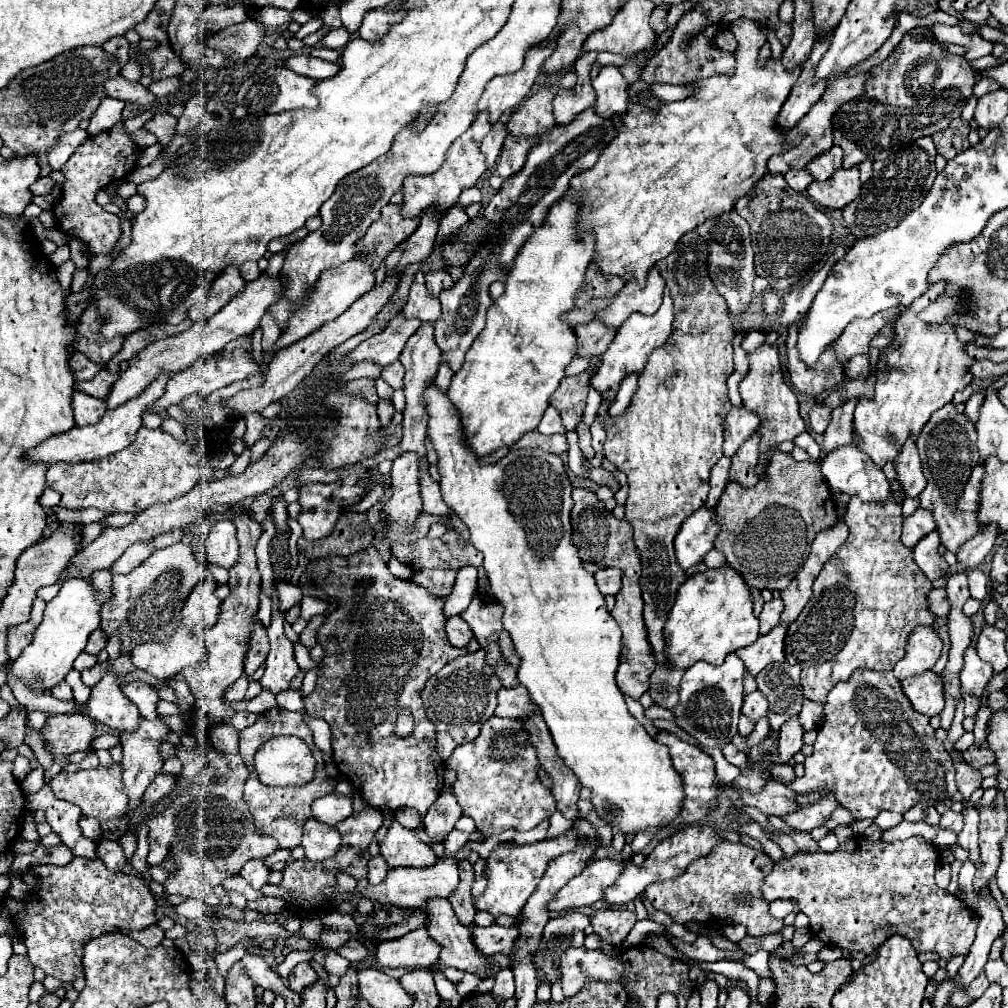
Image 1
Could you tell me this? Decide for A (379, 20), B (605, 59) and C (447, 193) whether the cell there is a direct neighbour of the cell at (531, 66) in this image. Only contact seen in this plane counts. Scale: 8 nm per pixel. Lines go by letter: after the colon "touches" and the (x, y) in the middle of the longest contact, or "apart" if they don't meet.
A: apart
B: apart
C: touches (487, 114)

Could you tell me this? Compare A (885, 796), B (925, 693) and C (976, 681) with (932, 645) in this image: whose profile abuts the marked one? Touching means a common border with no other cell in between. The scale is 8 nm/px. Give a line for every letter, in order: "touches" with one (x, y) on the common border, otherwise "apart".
A: touches (895, 676)
B: touches (916, 674)
C: apart

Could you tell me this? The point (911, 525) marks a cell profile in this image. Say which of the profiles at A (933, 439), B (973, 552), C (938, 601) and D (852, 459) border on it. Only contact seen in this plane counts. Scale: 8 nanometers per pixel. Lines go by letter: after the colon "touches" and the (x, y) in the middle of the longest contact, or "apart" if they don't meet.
A: touches (932, 514)
B: apart
C: apart
D: apart

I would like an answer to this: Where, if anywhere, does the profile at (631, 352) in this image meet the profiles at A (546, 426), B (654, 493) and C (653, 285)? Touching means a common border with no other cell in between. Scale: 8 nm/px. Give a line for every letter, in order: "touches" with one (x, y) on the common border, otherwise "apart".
A: apart
B: touches (654, 350)
C: touches (644, 313)

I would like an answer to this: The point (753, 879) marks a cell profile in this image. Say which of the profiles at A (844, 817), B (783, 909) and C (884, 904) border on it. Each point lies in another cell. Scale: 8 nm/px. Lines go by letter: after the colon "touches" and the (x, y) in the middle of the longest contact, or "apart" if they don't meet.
A: apart
B: touches (772, 915)
C: touches (762, 885)

